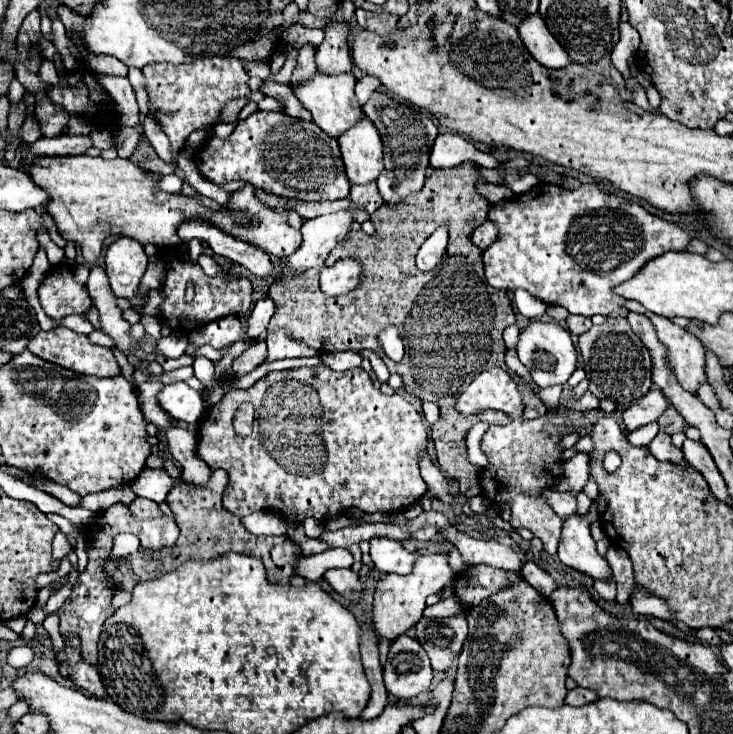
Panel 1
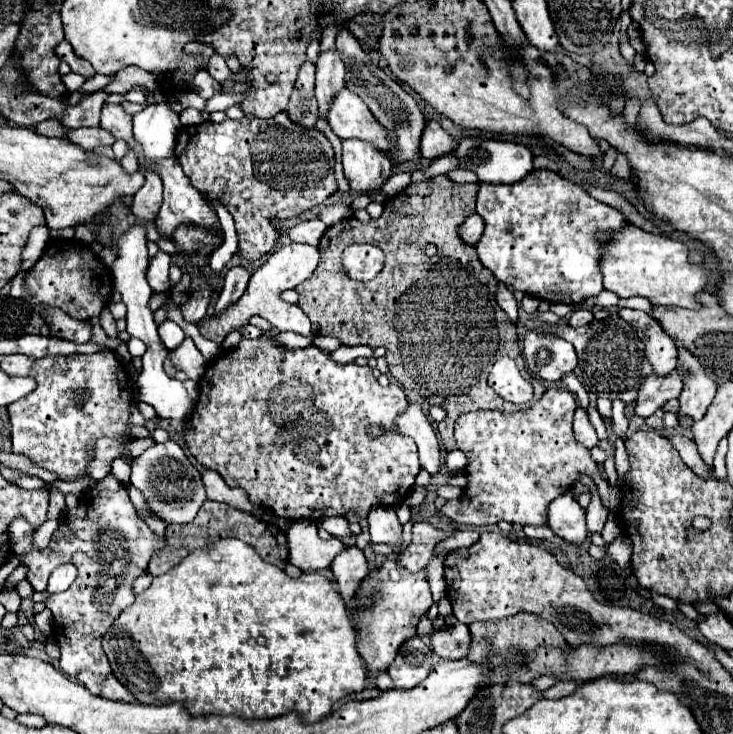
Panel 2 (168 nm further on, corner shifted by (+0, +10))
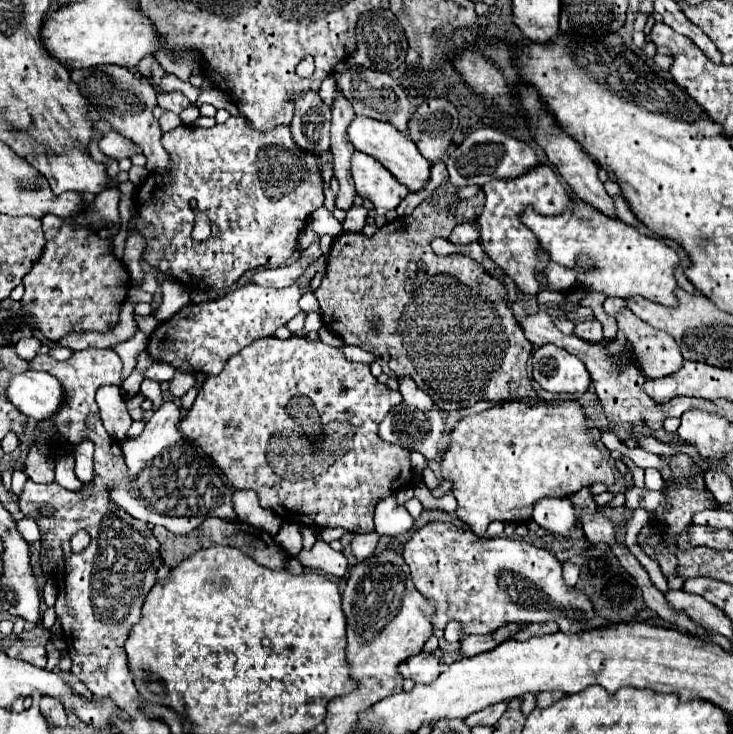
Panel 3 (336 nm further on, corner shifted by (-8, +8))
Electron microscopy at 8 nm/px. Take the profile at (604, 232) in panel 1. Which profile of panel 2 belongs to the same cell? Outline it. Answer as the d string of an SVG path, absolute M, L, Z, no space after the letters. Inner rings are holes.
M535 169L521 183L513 185L479 183L477 215L481 215L485 221L485 231L475 245L479 261L499 281L511 285L515 291L529 293L549 303L567 305L577 305L589 297L595 297L603 289L599 271L601 245L607 239L609 231L621 229L627 223L617 209L599 203L579 185L565 181L549 169Z

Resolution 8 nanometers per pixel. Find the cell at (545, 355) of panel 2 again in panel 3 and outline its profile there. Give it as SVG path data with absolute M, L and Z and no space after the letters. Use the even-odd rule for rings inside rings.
M543 345L533 353L533 377L551 393L585 393L589 389L589 371L585 363L569 351Z

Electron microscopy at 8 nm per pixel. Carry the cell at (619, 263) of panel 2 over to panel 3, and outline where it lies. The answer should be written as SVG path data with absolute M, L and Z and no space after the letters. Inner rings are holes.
M575 199L575 211L565 211L565 215L541 217L535 211L525 211L521 219L537 235L539 243L543 241L543 249L555 263L571 267L579 255L587 255L595 261L595 269L589 275L581 275L581 285L585 289L599 291L605 297L629 299L639 295L665 307L679 305L675 279L679 255L661 239L641 235L635 227L611 219L579 199Z

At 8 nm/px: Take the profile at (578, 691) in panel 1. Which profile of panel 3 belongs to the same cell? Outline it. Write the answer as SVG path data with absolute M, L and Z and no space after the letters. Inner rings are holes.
M543 691L543 693L537 693L537 707L549 707L549 705L557 703L563 697L565 697L565 693L561 693L561 691Z

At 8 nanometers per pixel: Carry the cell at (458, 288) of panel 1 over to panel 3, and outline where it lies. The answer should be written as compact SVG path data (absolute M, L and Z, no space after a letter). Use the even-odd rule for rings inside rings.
M479 191L471 199L459 201L455 213L451 213L449 209L437 211L435 203L423 201L413 209L411 215L397 217L395 221L391 221L391 223L383 225L381 229L377 229L377 233L371 235L371 237L367 237L365 233L349 233L349 231L339 233L333 239L333 245L331 245L331 251L329 251L329 257L327 257L327 273L325 273L319 289L313 291L313 295L317 297L319 307L321 307L321 321L323 321L325 329L329 329L333 335L337 335L345 345L355 345L355 347L361 347L361 349L365 349L369 353L375 353L375 355L381 355L381 351L375 349L375 345L385 345L387 353L391 355L391 359L389 359L391 371L397 377L411 377L417 383L417 387L421 387L425 393L429 393L429 397L433 399L433 403L437 407L447 409L447 411L455 411L455 409L461 409L461 407L471 407L471 405L475 405L479 401L491 401L491 403L511 401L511 399L519 401L519 397L535 397L537 395L533 391L531 381L529 381L527 371L525 371L525 363L527 363L527 359L529 359L529 355L533 351L533 345L525 339L521 325L517 323L513 311L507 307L507 289L505 289L505 285L499 283L497 279L493 279L477 261L473 261L473 259L469 259L465 255L459 255L459 253L437 255L431 249L431 241L435 237L447 237L451 233L451 229L457 227L459 223L477 219L481 215L481 211L483 211L483 203L485 203L483 191Z

